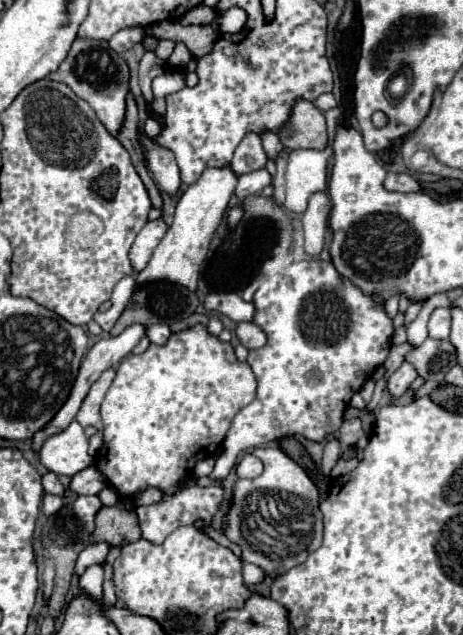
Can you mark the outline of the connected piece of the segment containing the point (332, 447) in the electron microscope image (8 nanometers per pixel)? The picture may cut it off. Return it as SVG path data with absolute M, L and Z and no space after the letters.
M330 438L324 446L324 462L322 462L322 472L330 474L330 470L334 468L334 464L340 458L340 442L338 438Z

